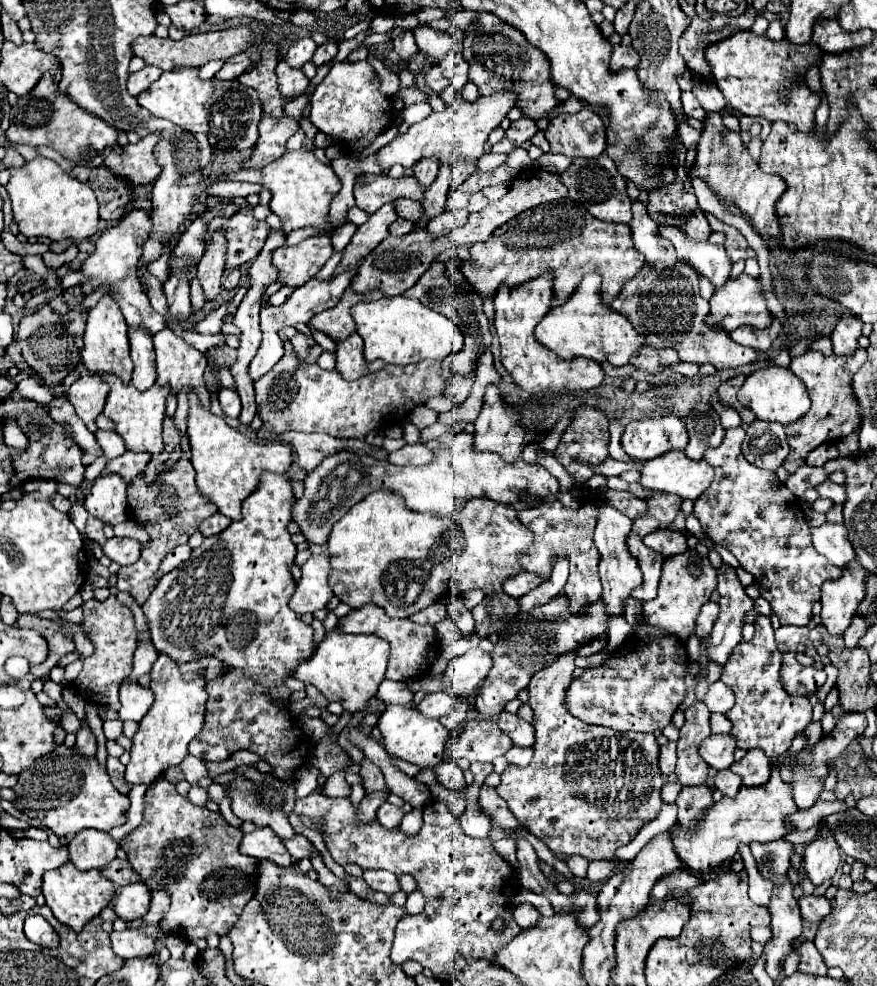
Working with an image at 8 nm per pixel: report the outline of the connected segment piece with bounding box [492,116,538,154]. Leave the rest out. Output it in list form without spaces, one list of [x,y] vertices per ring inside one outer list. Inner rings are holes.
[[[522,116],[520,120],[512,122],[512,126],[506,130],[506,138],[498,144],[492,146],[492,152],[510,152],[518,146],[522,146],[526,140],[530,140],[534,134],[538,132],[536,120],[526,120],[526,116]]]

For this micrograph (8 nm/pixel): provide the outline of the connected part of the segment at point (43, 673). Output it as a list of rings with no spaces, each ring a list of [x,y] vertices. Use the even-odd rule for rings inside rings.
[[[18,614],[18,620],[16,620],[16,626],[18,628],[32,628],[36,630],[38,634],[42,634],[50,646],[50,654],[48,654],[48,660],[40,666],[34,666],[30,672],[36,676],[36,678],[46,678],[50,674],[50,670],[58,664],[58,660],[70,652],[74,652],[74,642],[70,638],[64,636],[62,628],[52,622],[52,620],[46,620],[46,618],[40,618],[36,614]]]

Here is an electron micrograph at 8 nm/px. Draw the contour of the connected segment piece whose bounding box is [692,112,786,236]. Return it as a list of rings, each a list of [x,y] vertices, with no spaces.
[[[718,112],[708,116],[708,124],[702,130],[692,176],[706,180],[710,190],[720,194],[726,202],[736,204],[744,214],[752,216],[752,224],[760,234],[778,236],[780,224],[774,212],[774,204],[778,202],[778,196],[786,192],[786,182],[780,176],[766,174],[758,168],[758,162],[748,154],[748,148],[744,146],[740,134],[726,130]]]

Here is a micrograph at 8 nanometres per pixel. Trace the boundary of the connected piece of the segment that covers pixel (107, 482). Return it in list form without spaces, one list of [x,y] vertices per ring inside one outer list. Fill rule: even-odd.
[[[102,472],[86,500],[84,500],[84,508],[104,520],[106,524],[118,524],[118,522],[124,522],[126,520],[126,482],[122,480],[122,476],[118,474],[112,474],[112,472]]]

